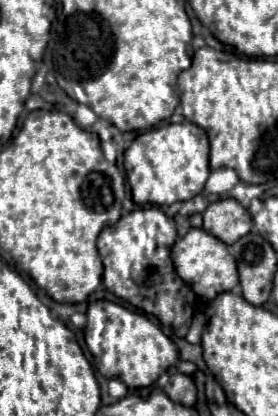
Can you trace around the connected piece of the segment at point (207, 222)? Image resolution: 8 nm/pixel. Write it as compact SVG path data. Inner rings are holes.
M224 198L204 210L204 230L224 244L234 244L252 228L250 212L234 198Z

